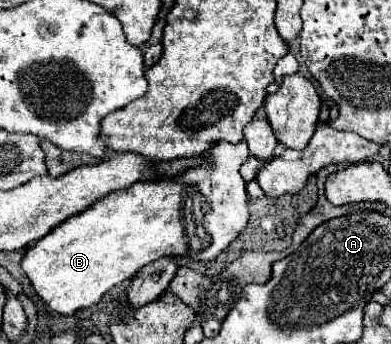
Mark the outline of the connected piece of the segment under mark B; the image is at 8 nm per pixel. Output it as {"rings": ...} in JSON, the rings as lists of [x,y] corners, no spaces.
{"rings":[[[241,141],[237,145],[217,143],[211,149],[209,161],[201,167],[187,169],[175,179],[163,181],[139,181],[125,191],[111,193],[109,197],[97,201],[83,213],[69,217],[57,225],[49,235],[39,239],[23,257],[21,269],[29,277],[37,295],[57,313],[75,315],[81,309],[87,309],[101,301],[101,297],[121,281],[131,279],[143,265],[155,261],[165,253],[179,257],[193,257],[197,261],[215,259],[247,225],[249,219],[249,197],[245,181],[239,173],[239,167],[247,161],[249,149]]]}

